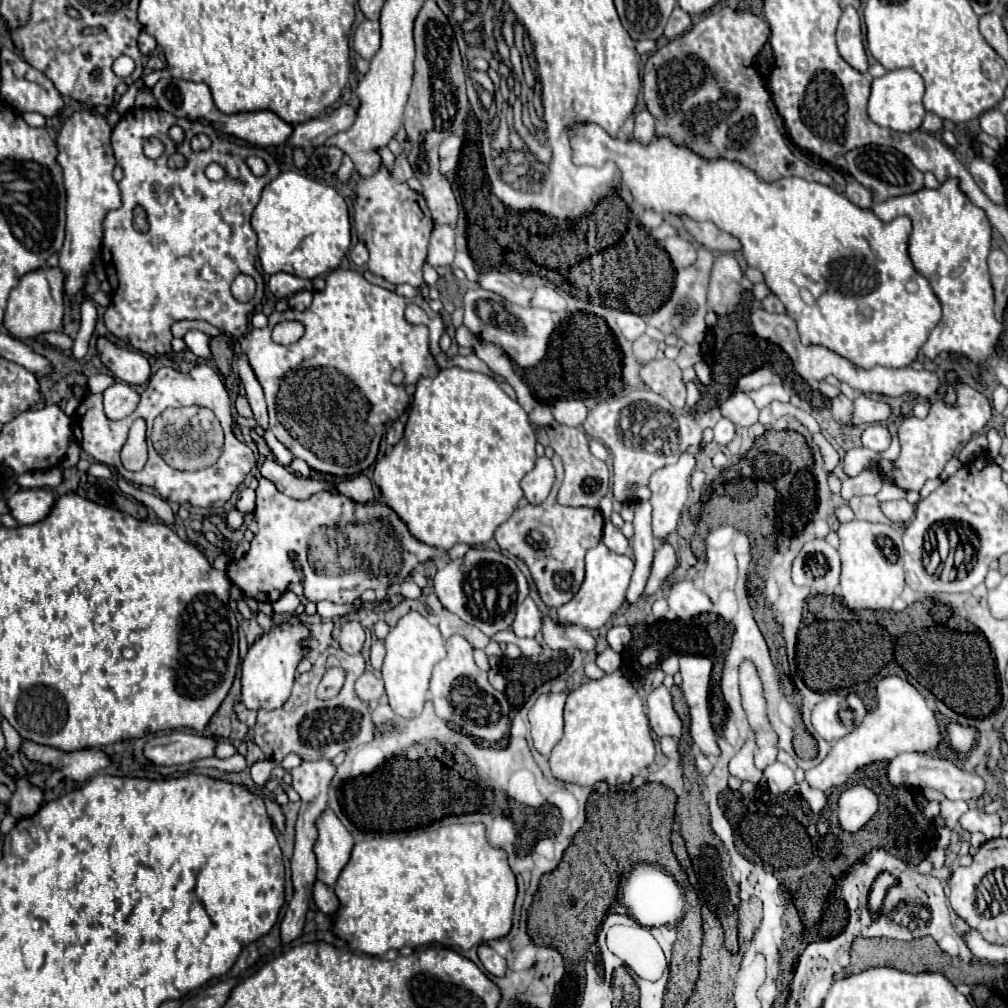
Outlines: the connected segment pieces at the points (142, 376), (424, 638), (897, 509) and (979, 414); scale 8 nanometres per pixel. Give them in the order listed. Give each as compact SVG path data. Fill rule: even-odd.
M102 336L96 342L98 356L102 364L122 382L130 386L140 386L150 378L150 364L148 360L136 350L122 350L116 342Z
M408 612L398 620L394 628L390 628L386 640L386 658L382 666L382 678L386 684L386 694L392 710L402 718L414 718L422 712L432 666L444 658L446 648L438 628L420 612Z
M894 500L894 502L884 502L882 512L892 520L892 522L908 522L914 514L914 506L908 504L906 500Z
M958 382L956 384L956 404L948 406L944 402L944 392L938 392L934 398L930 398L930 412L924 420L918 420L914 416L908 416L898 426L900 436L900 456L892 460L892 468L886 474L886 478L896 484L902 490L920 490L926 480L938 478L942 468L962 444L966 444L974 434L980 434L988 420L992 418L992 408L988 398L978 392L976 388Z

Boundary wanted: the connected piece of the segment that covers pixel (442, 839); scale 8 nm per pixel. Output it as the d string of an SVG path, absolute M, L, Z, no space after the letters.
M472 822L448 824L418 834L356 842L348 864L340 872L334 892L342 904L336 914L334 932L358 952L384 956L388 950L400 950L402 946L420 948L426 944L470 950L472 946L506 936L512 928L518 888L516 876L508 866L508 854L502 848L488 844L486 826L482 822Z

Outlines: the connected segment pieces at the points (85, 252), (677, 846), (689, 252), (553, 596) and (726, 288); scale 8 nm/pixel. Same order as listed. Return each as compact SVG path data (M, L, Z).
M82 110L74 112L62 122L62 128L58 132L58 162L64 170L64 186L68 194L68 206L66 206L66 240L60 250L60 268L66 274L64 290L74 296L78 290L82 290L86 272L92 264L94 250L102 242L102 220L104 214L116 206L120 206L120 190L118 184L112 178L116 160L110 146L110 132L112 126L104 116L98 116L94 112Z
M676 830L672 832L672 848L674 848L674 854L676 855L676 858L680 860L680 864L682 864L686 870L690 870L690 868L692 868L692 864L690 864L688 852L686 852L684 838L682 838Z
M672 236L672 238L666 238L664 242L660 242L660 246L668 252L668 256L670 256L676 270L688 268L690 264L696 262L696 248L686 238Z
M558 456L552 458L556 468L556 482L550 496L540 506L516 508L514 514L496 530L496 542L502 550L518 556L530 570L540 600L548 608L560 608L574 598L584 582L584 556L602 540L604 516L598 508L570 508L556 502L558 488L562 484L562 462Z
M730 252L718 254L714 260L710 290L708 290L708 302L716 314L728 314L738 304L742 292L740 278L742 270L734 254Z

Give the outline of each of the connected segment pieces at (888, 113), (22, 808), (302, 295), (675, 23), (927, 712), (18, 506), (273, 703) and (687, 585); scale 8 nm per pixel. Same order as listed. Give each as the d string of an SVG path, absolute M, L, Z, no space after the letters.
M902 68L902 70L886 72L884 76L872 80L872 92L870 92L870 100L868 100L868 116L878 126L886 126L896 132L912 132L912 130L920 128L922 118L926 114L926 110L922 106L922 96L924 96L924 80L916 70Z
M18 780L18 788L10 802L10 814L14 818L32 816L42 806L44 794L38 786L32 786L28 780Z
M300 290L288 298L288 306L292 310L300 310L300 312L306 310L310 306L310 302L312 302L312 292L308 292L308 290Z
M676 6L674 12L672 12L672 16L670 16L670 20L668 20L668 24L666 24L664 36L666 36L668 40L672 40L672 38L680 36L684 30L688 30L690 24L692 24L692 22L690 22L690 16L688 16L680 6Z
M886 676L876 686L878 708L866 714L864 722L854 728L848 736L838 740L838 744L828 752L828 756L812 770L806 772L806 782L814 788L828 790L832 786L842 786L856 768L878 760L892 760L902 752L928 752L942 742L940 728L936 724L934 712L928 708L920 692L906 680L898 676Z
M46 488L18 490L6 500L6 504L10 508L12 518L18 524L32 524L32 522L40 522L40 518L48 514L48 510L52 508L52 498L54 492Z
M280 622L272 630L262 632L256 642L248 648L248 654L242 660L242 702L250 710L272 710L280 708L294 686L296 668L302 660L304 642L310 638L310 628L302 622Z
M680 580L672 584L668 594L668 606L672 612L676 612L678 618L684 620L712 610L710 598L704 592L700 592L690 580Z

